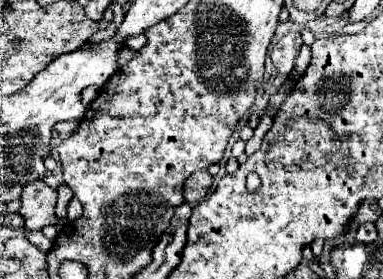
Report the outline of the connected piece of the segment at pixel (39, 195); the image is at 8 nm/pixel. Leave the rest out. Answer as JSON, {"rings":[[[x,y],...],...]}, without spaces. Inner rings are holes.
{"rings":[[[42,180],[26,184],[20,200],[20,214],[24,216],[26,230],[42,230],[44,226],[58,224],[58,216],[54,214],[56,190],[46,186]]]}

